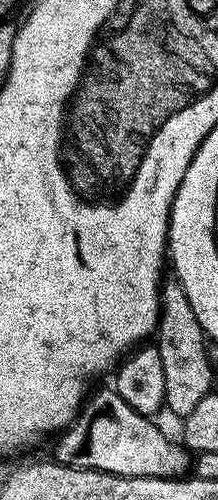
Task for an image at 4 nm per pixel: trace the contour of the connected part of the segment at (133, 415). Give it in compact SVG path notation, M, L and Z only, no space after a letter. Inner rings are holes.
M106 387L99 393L91 392L87 396L79 414L61 430L57 438L53 456L62 465L71 465L77 469L95 469L121 477L180 477L191 468L192 457L177 440L169 441L160 430L154 426L151 418L140 415L120 399L120 395L113 388Z

